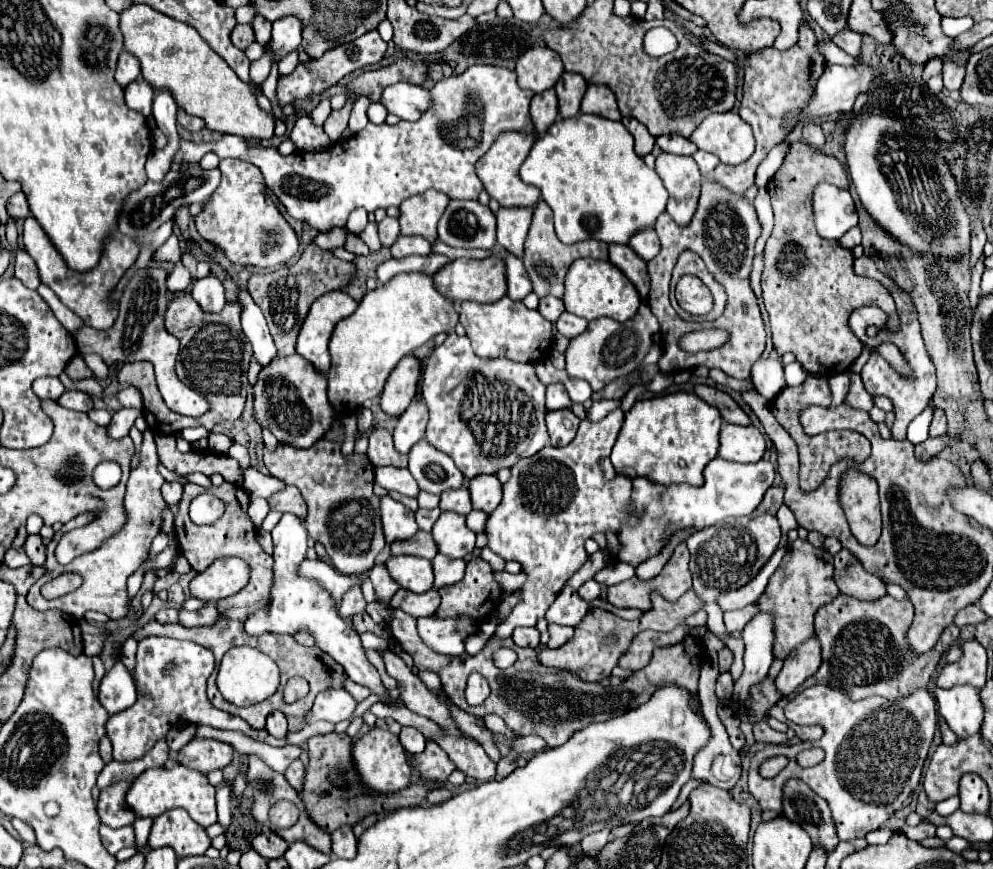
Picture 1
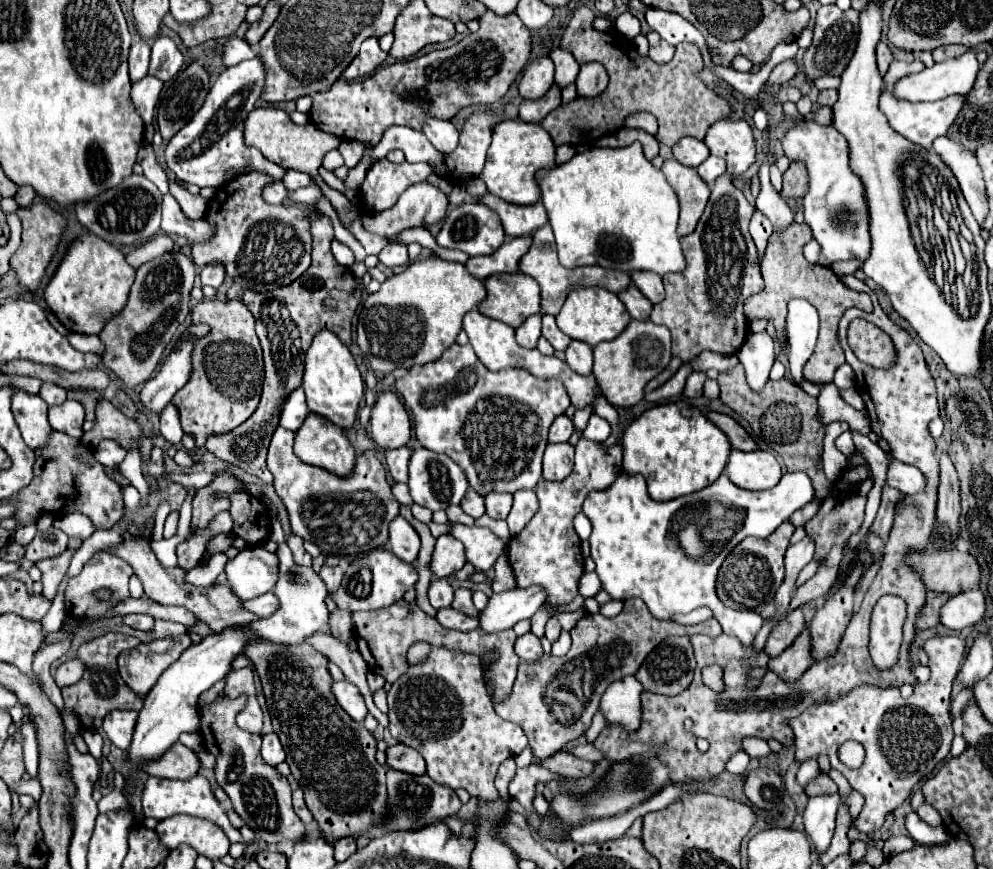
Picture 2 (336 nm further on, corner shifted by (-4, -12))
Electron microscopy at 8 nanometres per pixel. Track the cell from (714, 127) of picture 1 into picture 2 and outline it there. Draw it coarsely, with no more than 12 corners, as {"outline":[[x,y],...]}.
{"outline":[[744,119],[710,127],[704,143],[740,177],[756,157]]}

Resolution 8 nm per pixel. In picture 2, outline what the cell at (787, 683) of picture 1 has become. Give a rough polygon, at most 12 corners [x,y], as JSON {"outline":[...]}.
{"outline":[[854,567],[844,585],[826,599],[808,625],[812,655],[836,651],[852,617],[854,587],[864,567]]}

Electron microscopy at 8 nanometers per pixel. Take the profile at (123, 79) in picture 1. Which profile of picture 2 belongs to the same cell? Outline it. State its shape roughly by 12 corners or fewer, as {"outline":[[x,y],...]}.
{"outline":[[134,39],[128,67],[130,79],[148,75],[148,43]]}

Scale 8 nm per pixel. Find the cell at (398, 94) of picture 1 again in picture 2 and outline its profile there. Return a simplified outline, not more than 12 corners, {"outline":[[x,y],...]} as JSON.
{"outline":[[428,119],[424,135],[440,153],[452,153],[458,131],[452,121]]}

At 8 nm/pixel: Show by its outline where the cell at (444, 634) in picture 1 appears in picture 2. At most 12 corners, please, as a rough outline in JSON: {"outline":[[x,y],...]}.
{"outline":[[542,587],[494,593],[480,629],[504,631],[530,619],[548,593]]}

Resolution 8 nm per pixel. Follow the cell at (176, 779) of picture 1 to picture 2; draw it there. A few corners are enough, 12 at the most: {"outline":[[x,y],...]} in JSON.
{"outline":[[202,775],[148,777],[142,811],[158,821],[184,813],[210,819],[244,843]]}

